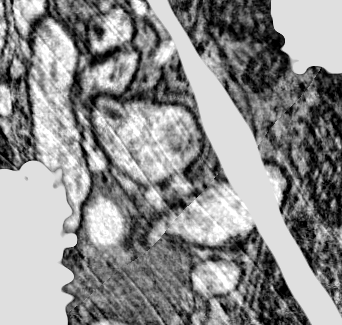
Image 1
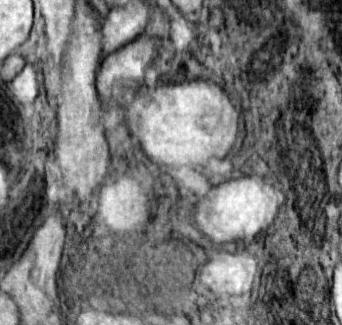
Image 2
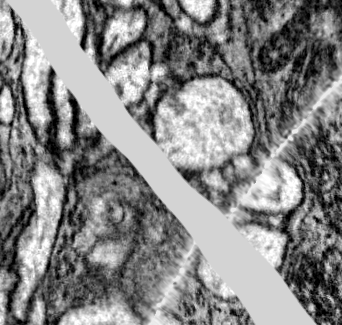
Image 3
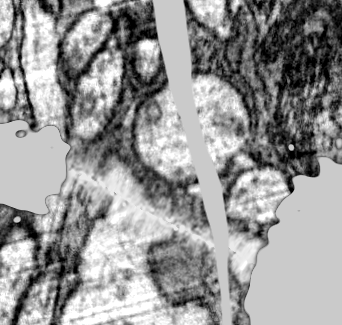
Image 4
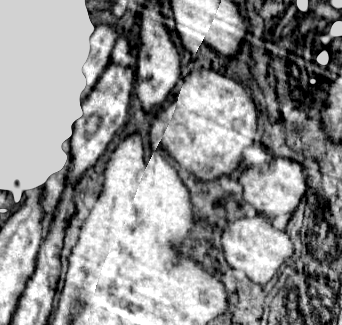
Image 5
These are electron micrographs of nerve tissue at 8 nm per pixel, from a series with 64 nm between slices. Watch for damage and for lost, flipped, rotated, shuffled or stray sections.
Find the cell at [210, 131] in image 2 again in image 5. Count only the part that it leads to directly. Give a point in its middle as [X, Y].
[207, 122]

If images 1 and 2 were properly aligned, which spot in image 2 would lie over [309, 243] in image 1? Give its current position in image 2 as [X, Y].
[291, 257]

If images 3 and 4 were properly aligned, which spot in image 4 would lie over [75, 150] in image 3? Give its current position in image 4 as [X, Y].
[76, 135]

